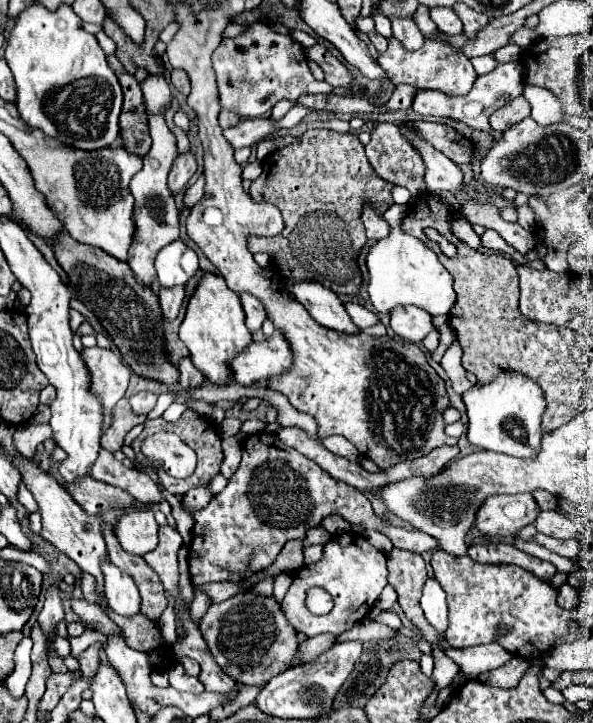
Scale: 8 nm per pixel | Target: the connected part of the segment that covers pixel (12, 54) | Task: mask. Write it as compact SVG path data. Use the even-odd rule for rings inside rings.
M30 5L20 13L10 31L6 45L6 63L14 75L16 83L16 109L20 119L36 129L42 129L48 137L82 151L96 151L110 147L120 137L118 117L122 111L122 89L114 71L106 63L106 55L96 43L96 37L80 29L80 17L72 7L62 5L62 9L50 13L42 5Z

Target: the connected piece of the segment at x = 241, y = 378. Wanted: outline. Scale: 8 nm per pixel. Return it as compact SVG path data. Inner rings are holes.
M274 331L274 335L262 343L250 343L232 361L232 377L240 385L250 385L258 379L268 379L270 375L282 373L290 367L290 349L286 339Z

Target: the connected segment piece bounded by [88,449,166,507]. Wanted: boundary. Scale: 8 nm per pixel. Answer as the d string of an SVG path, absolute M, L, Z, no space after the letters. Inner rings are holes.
M100 449L98 459L90 467L88 475L102 483L110 483L114 487L124 489L126 493L130 493L136 499L136 503L146 505L146 507L158 507L162 501L166 501L160 493L160 487L152 481L152 477L148 477L142 471L124 467L106 449Z

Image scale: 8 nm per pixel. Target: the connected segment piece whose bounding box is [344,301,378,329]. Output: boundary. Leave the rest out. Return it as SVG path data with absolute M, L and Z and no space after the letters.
M348 301L348 303L344 303L344 309L346 309L346 313L348 313L350 319L352 319L352 323L354 323L358 329L366 329L366 327L378 323L376 313L368 311L366 307L362 307L362 305L358 305L358 303Z

